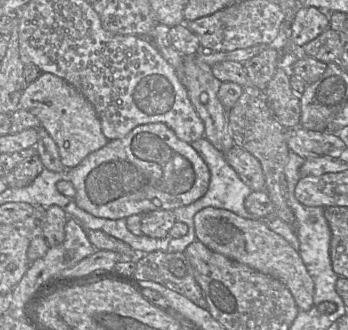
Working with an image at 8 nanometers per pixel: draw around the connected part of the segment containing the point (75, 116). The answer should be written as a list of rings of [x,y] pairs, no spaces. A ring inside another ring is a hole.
[[[42,72],[36,81],[25,87],[18,108],[38,118],[41,126],[57,144],[66,169],[76,167],[89,154],[109,142],[102,132],[101,121],[93,105],[75,87],[52,73]]]

